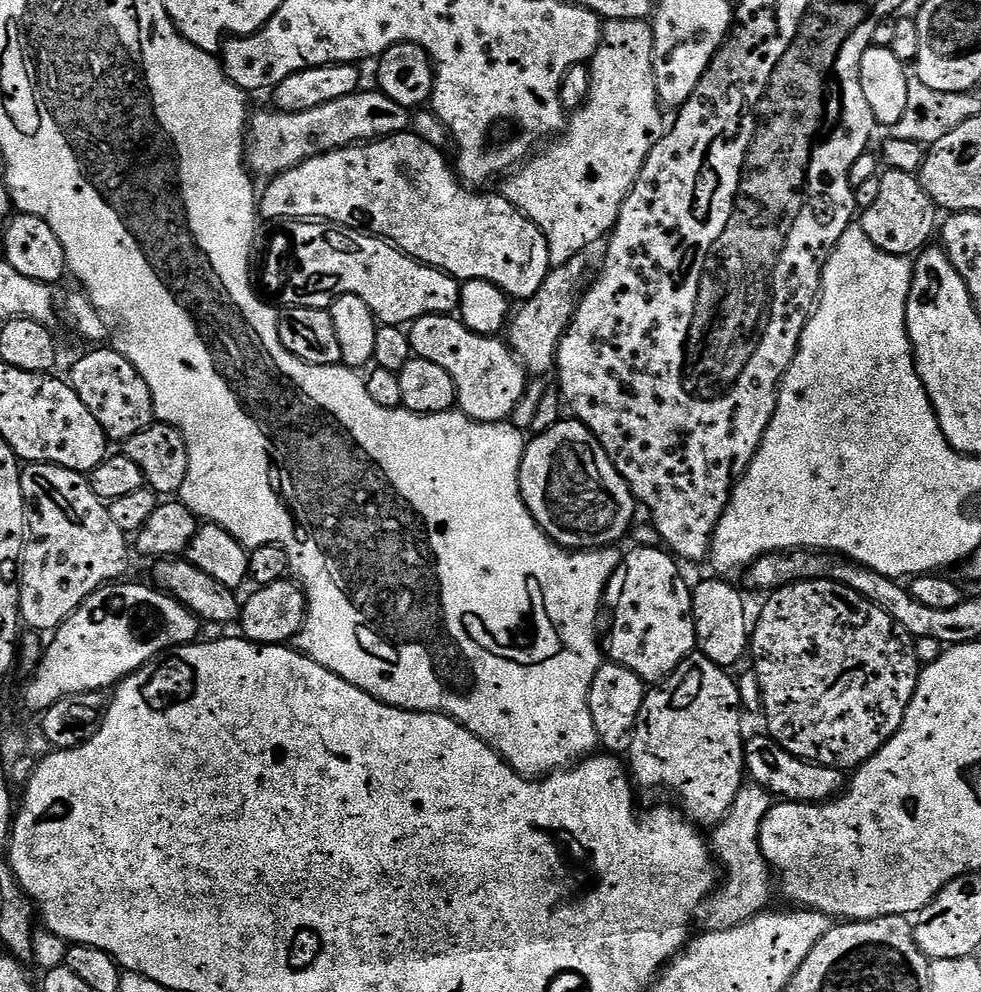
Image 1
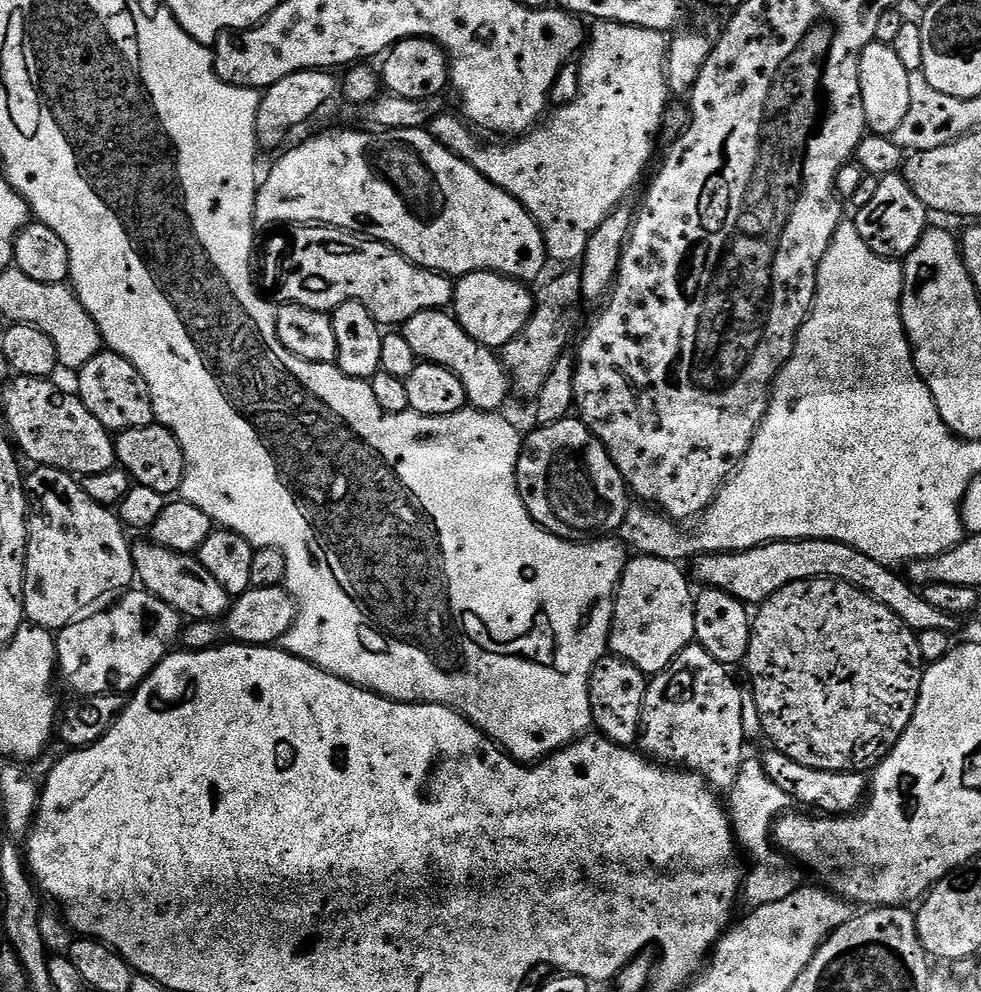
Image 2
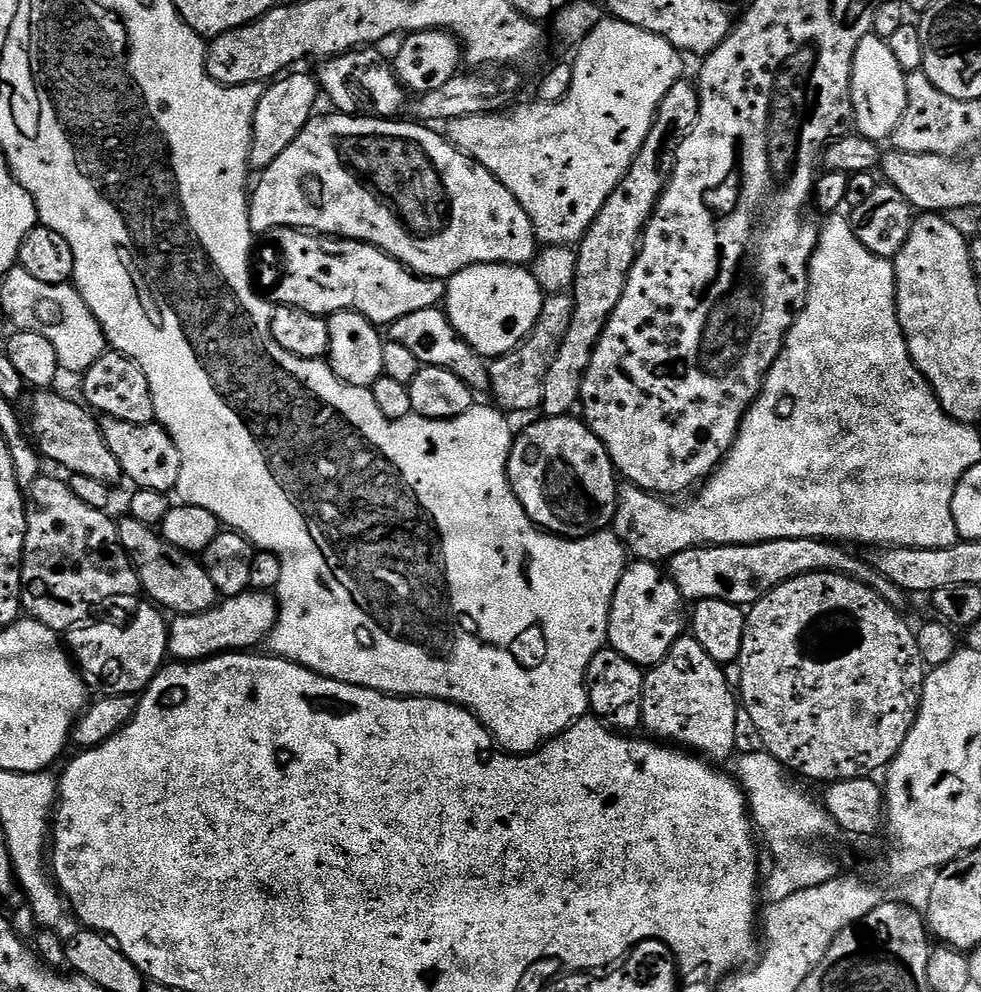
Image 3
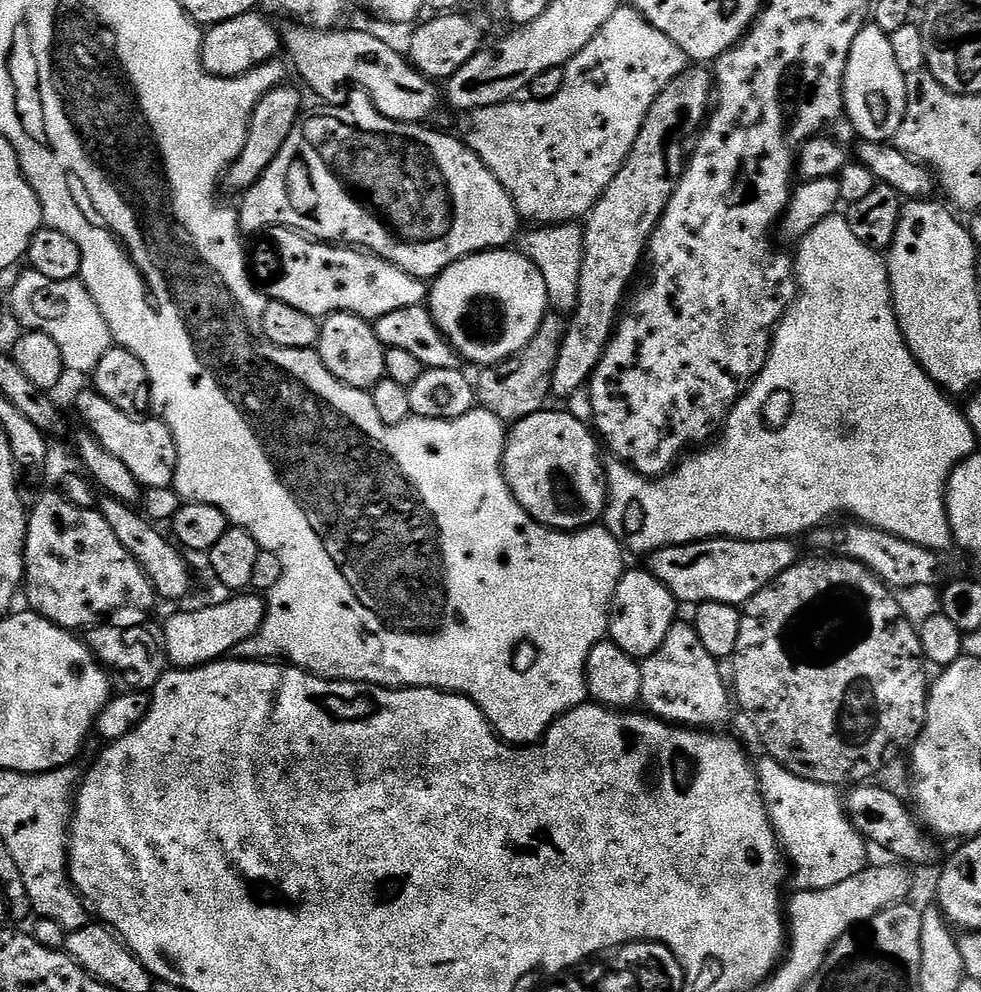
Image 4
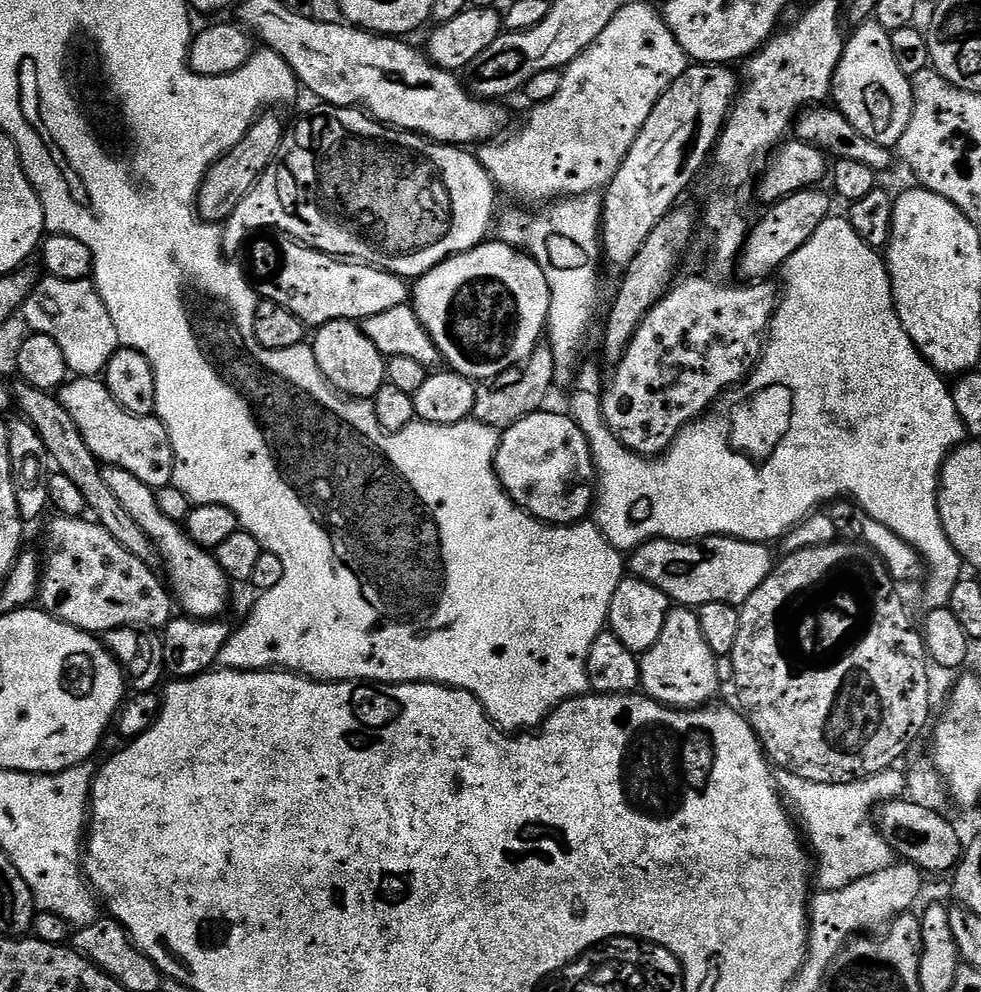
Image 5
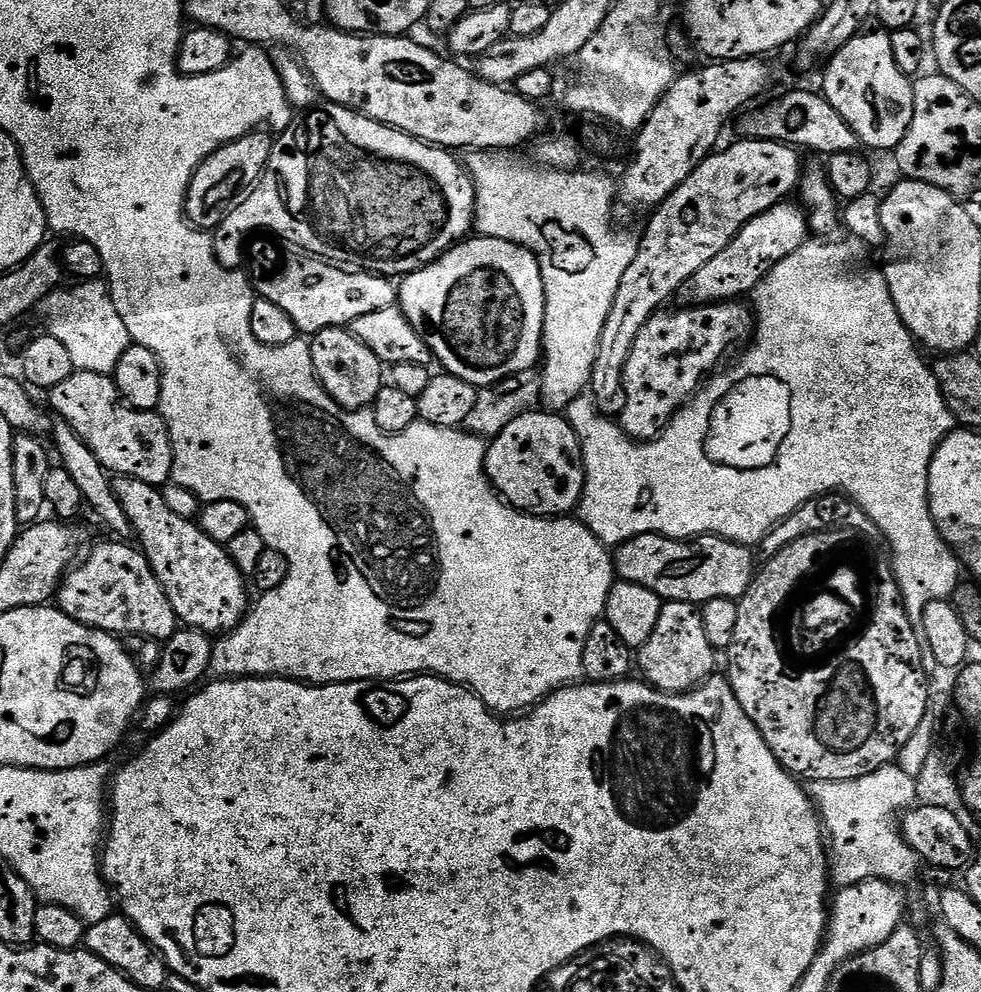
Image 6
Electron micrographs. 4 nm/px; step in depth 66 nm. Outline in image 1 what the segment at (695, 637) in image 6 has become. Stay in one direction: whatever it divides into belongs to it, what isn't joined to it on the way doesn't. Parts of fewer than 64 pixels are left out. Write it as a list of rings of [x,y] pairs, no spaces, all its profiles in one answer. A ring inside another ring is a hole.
[[[699,654],[688,656],[667,678],[645,691],[642,710],[632,731],[632,745],[626,753],[630,776],[637,789],[665,788],[673,792],[680,799],[679,807],[686,813],[687,819],[700,826],[721,824],[734,806],[738,790],[746,782],[746,735],[740,729],[740,686],[728,675],[725,669],[710,662],[710,658]]]

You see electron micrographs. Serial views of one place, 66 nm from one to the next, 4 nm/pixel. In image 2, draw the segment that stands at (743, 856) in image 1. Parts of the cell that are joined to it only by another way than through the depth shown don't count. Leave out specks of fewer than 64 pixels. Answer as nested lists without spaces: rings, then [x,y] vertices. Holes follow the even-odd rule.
[[[745,758],[740,763],[738,778],[727,796],[726,807],[732,822],[732,835],[746,860],[748,855],[749,862],[753,864],[753,868],[749,872],[747,869],[742,880],[743,899],[748,899],[752,908],[766,902],[782,902],[782,898],[794,894],[802,884],[799,874],[796,873],[797,865],[777,849],[773,840],[776,821],[789,811],[790,801],[786,790],[770,782],[759,759]]]

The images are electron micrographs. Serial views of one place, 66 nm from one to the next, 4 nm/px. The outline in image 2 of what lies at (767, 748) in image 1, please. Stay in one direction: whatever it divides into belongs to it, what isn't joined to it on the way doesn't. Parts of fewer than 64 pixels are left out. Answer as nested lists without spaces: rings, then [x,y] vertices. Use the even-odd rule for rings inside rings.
[[[768,750],[765,756],[759,757],[760,765],[766,770],[770,782],[774,786],[786,790],[789,801],[805,804],[805,809],[815,810],[830,816],[849,815],[863,805],[870,780],[863,772],[835,772],[834,770],[814,770],[810,766],[802,766],[802,762],[794,762],[794,758],[786,758],[786,754]]]

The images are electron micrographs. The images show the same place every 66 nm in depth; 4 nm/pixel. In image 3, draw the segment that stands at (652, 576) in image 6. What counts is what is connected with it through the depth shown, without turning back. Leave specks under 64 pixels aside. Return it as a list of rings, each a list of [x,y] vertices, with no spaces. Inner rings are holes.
[[[794,538],[793,540],[764,540],[761,544],[713,544],[682,550],[674,554],[667,561],[666,571],[672,577],[678,590],[684,596],[685,601],[695,602],[698,600],[725,600],[731,604],[751,606],[762,597],[772,592],[780,583],[793,580],[794,577],[806,575],[808,572],[841,572],[844,576],[851,576],[853,580],[870,586],[886,602],[890,602],[897,610],[903,609],[906,594],[894,581],[886,578],[877,568],[873,568],[867,559],[859,560],[852,552],[847,552],[847,547],[836,542],[815,540],[814,538]]]

